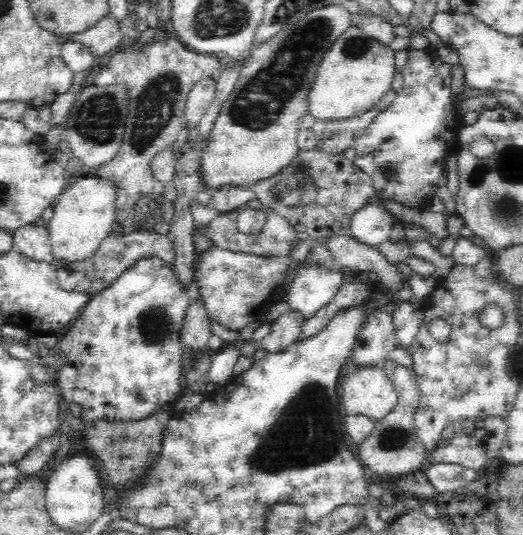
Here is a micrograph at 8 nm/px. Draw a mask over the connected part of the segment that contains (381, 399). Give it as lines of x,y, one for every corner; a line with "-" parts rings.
349,360
340,372
339,380
340,404
345,406
347,414
365,415
378,421
395,408
397,391
394,389
389,377
381,367
376,365
357,364

